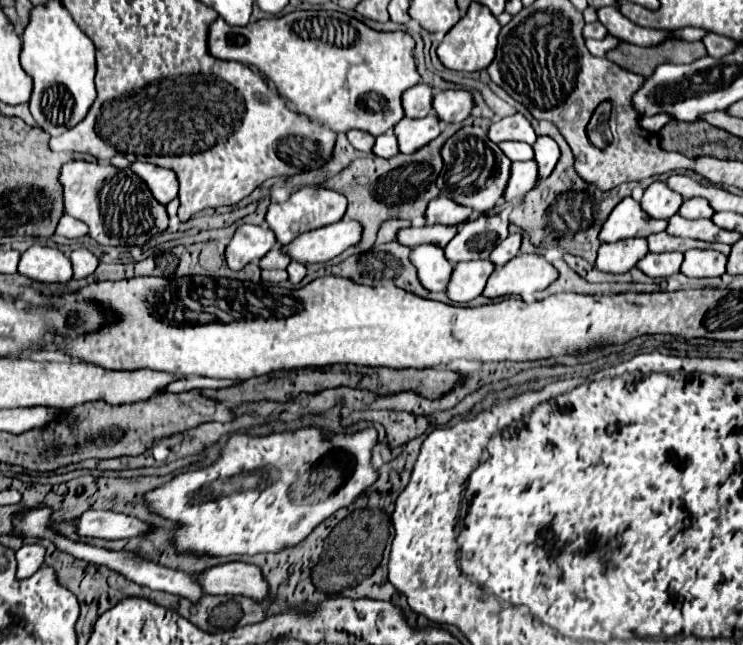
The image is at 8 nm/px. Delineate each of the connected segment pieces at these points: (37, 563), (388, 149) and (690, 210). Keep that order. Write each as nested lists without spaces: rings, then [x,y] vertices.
[[[24,544],[18,552],[16,552],[16,560],[18,560],[18,578],[26,578],[30,574],[36,572],[36,568],[40,568],[44,564],[44,546],[42,544]]]
[[[386,132],[386,134],[378,136],[372,152],[376,152],[376,156],[382,156],[382,158],[396,156],[400,150],[398,150],[398,140],[396,140],[394,132]]]
[[[688,198],[682,202],[678,214],[688,220],[694,220],[694,218],[710,218],[714,214],[714,210],[708,204],[708,200],[704,200],[704,198]]]

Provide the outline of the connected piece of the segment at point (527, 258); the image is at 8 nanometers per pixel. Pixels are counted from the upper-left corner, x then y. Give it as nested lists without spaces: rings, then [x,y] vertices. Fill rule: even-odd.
[[[520,254],[516,258],[512,258],[508,264],[498,266],[492,276],[488,278],[488,284],[484,288],[484,296],[488,298],[498,298],[498,296],[508,296],[508,294],[532,294],[532,292],[540,292],[546,290],[552,282],[558,280],[558,270],[542,256],[542,254]]]

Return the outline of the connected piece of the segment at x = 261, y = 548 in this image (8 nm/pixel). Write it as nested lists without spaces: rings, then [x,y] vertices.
[[[302,428],[294,434],[270,434],[264,438],[234,434],[216,464],[178,474],[172,482],[148,492],[146,504],[152,512],[182,524],[174,536],[174,544],[180,552],[212,556],[278,552],[304,540],[314,526],[338,508],[348,506],[378,478],[370,464],[370,450],[374,444],[374,428],[366,428],[356,434],[338,434],[330,440],[322,440],[320,430],[316,428]]]

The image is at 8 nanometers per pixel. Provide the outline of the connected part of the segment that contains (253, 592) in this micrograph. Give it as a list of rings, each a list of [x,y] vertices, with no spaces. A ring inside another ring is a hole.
[[[226,562],[212,566],[200,574],[194,574],[200,586],[208,594],[240,594],[254,600],[268,598],[268,586],[258,566],[244,562]]]

